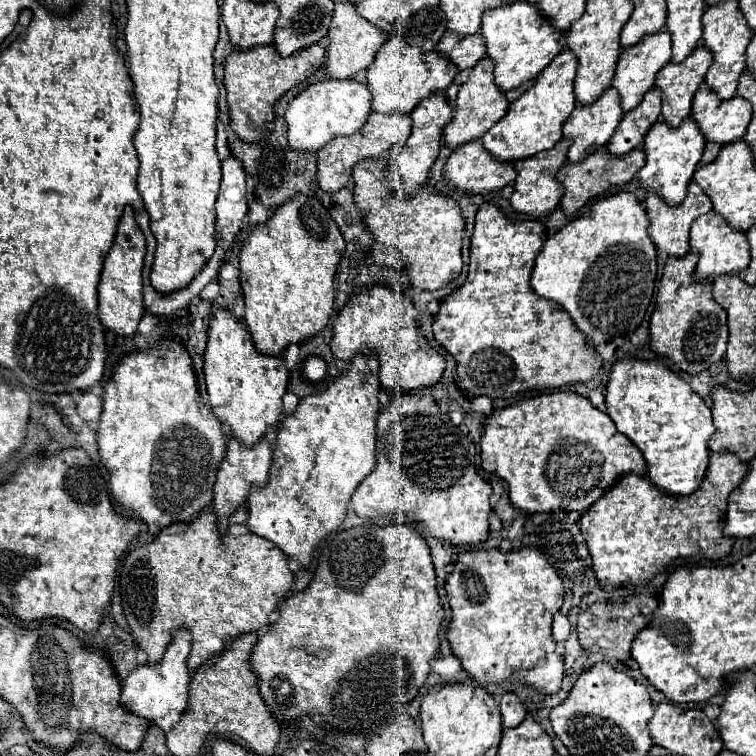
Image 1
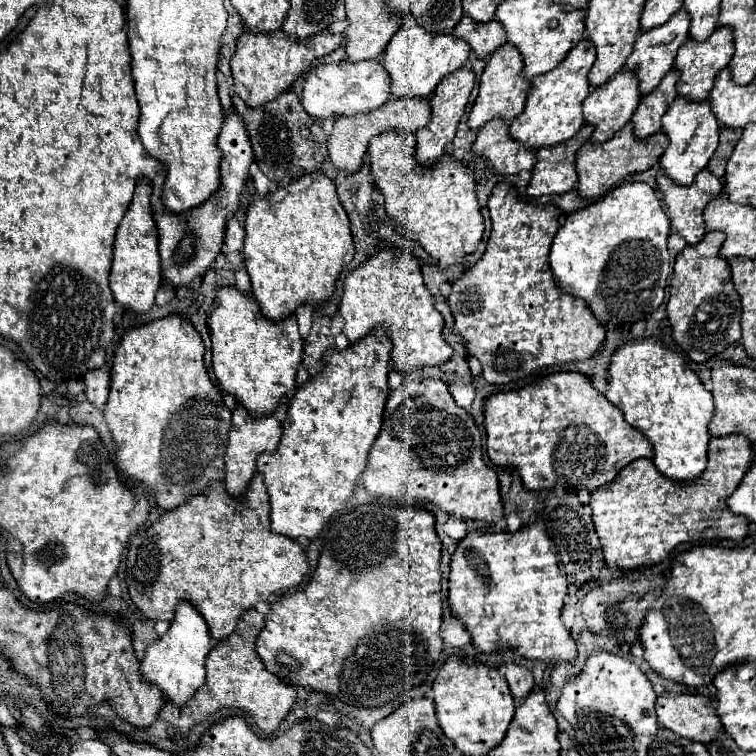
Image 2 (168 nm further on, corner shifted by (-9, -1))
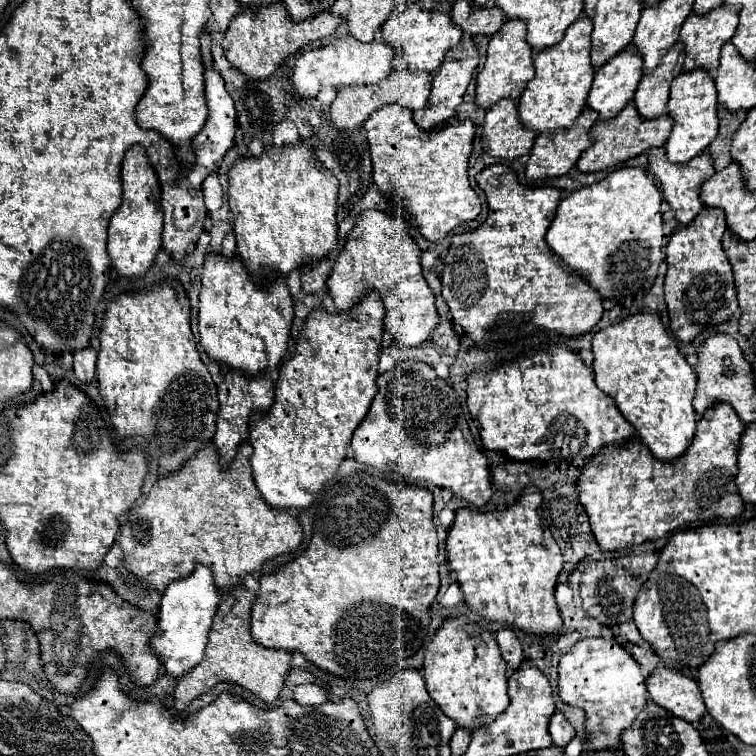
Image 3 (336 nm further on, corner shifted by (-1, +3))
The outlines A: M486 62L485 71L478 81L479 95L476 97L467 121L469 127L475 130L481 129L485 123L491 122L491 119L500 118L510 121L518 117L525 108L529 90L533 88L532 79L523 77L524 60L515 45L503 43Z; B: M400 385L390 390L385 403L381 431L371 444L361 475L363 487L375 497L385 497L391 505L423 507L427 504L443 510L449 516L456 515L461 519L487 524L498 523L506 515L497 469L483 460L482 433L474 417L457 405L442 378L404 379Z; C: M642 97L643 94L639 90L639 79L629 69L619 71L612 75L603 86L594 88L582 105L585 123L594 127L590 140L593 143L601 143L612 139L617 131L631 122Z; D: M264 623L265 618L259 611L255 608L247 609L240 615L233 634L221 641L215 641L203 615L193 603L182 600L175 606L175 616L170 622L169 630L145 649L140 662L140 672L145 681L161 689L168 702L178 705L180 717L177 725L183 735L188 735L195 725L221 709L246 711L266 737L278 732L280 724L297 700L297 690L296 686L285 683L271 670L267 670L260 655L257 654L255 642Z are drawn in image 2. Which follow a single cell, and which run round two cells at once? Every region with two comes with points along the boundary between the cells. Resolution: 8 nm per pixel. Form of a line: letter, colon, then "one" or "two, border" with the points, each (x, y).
A: one
B: one
C: one
D: two, border (215, 641), (204, 662), (204, 682), (180, 708)

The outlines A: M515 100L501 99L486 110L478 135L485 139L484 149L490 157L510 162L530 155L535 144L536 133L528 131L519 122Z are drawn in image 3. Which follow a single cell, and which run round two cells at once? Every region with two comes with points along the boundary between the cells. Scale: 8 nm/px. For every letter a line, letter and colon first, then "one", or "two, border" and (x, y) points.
A: one

